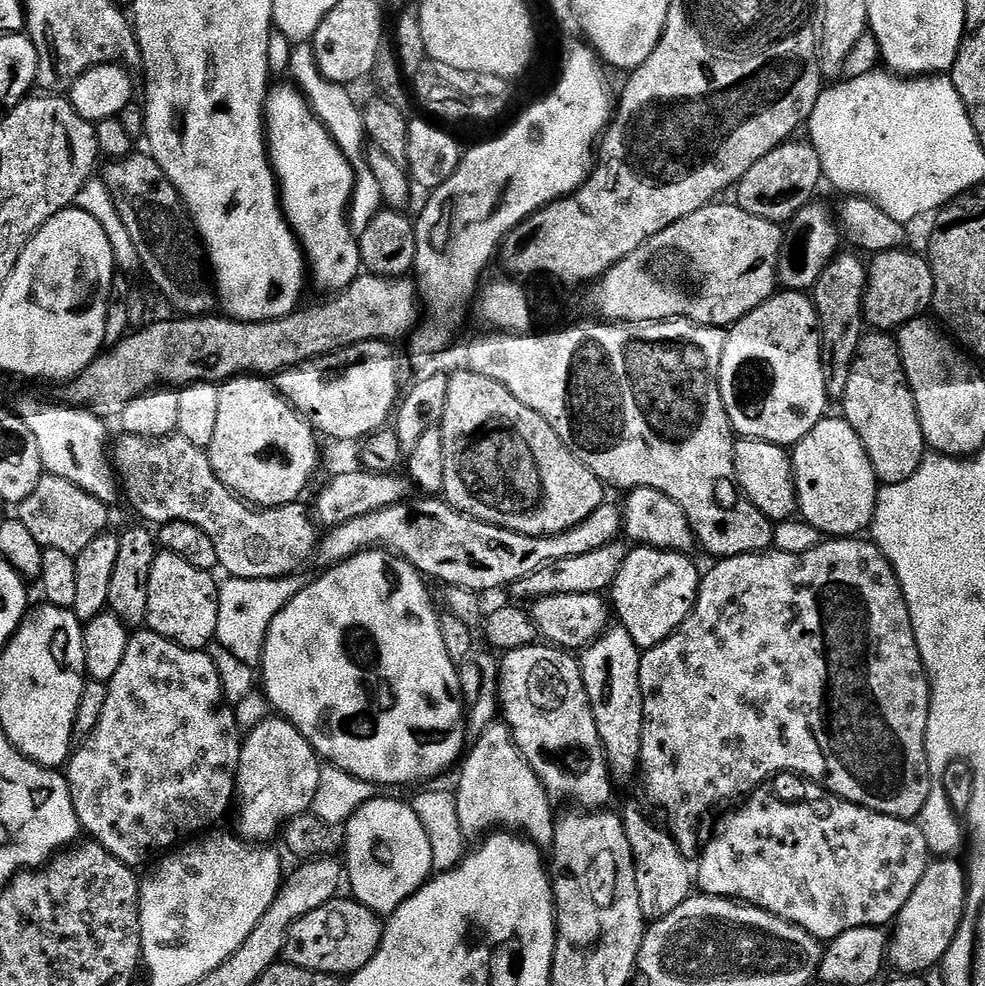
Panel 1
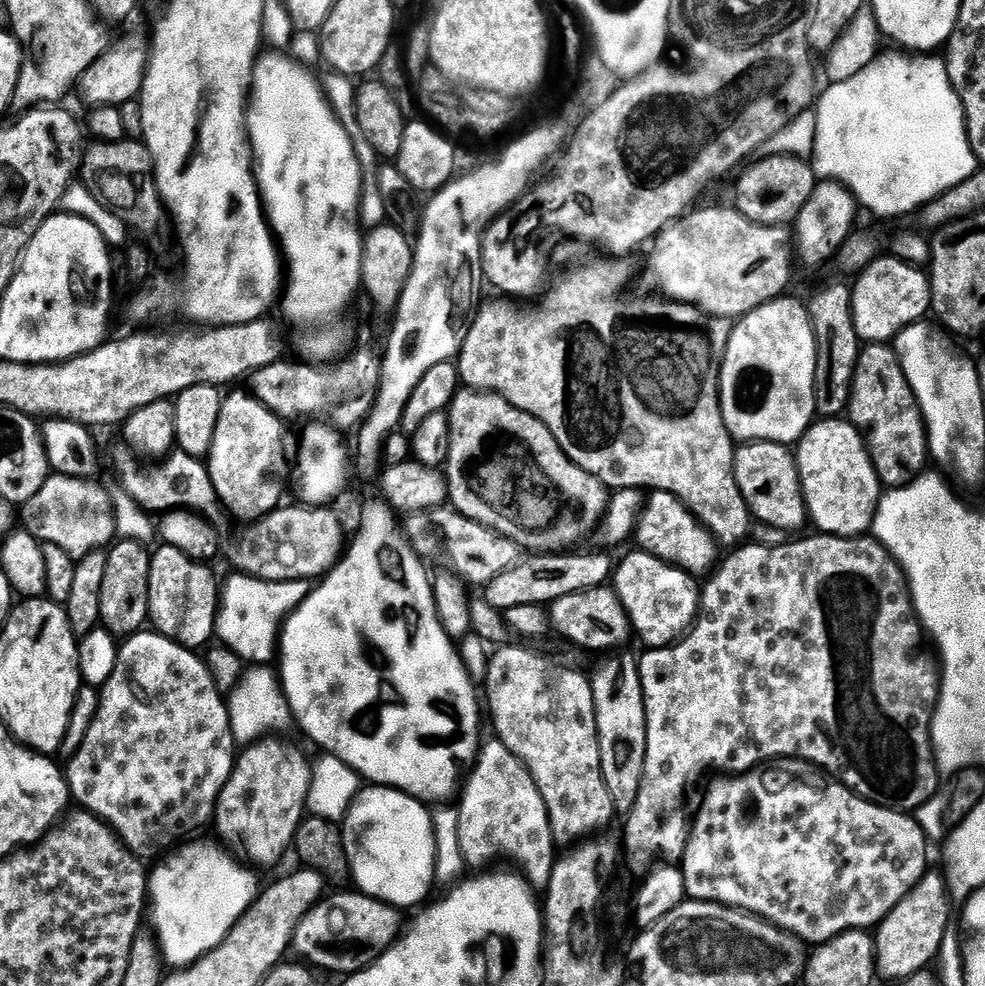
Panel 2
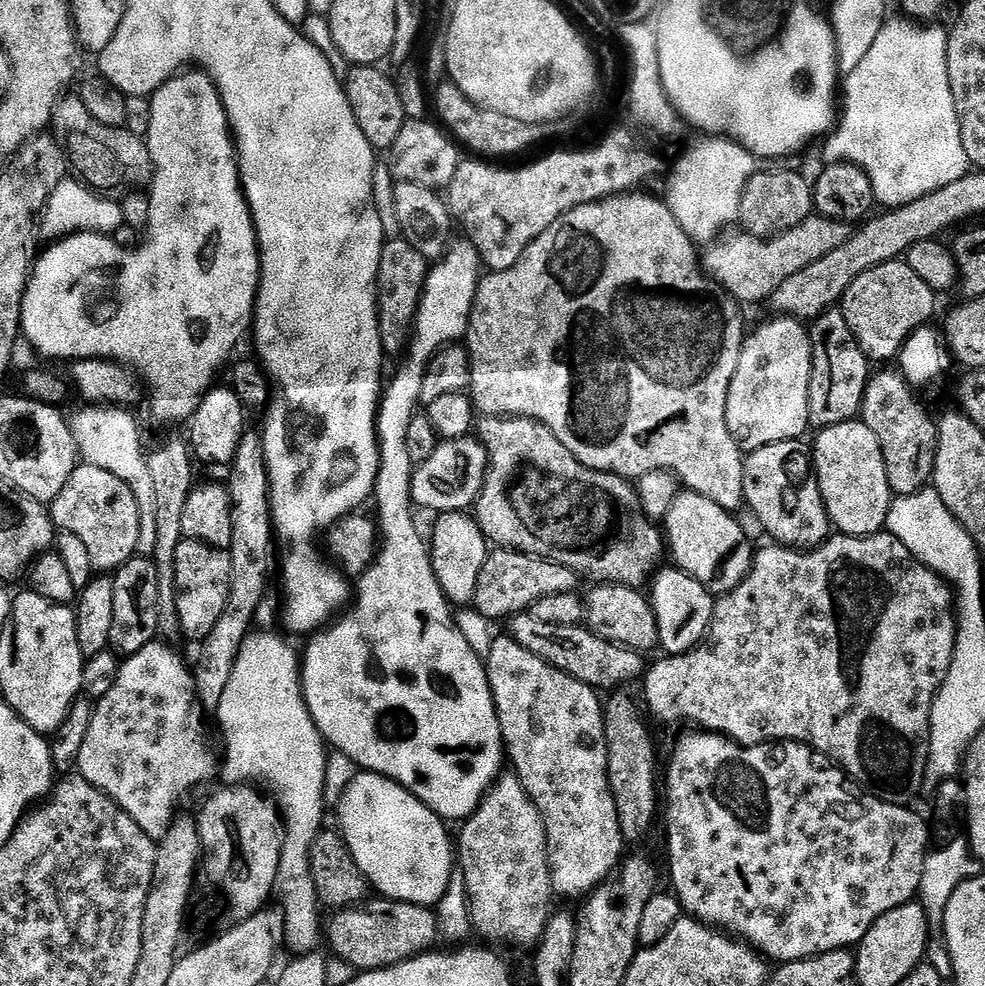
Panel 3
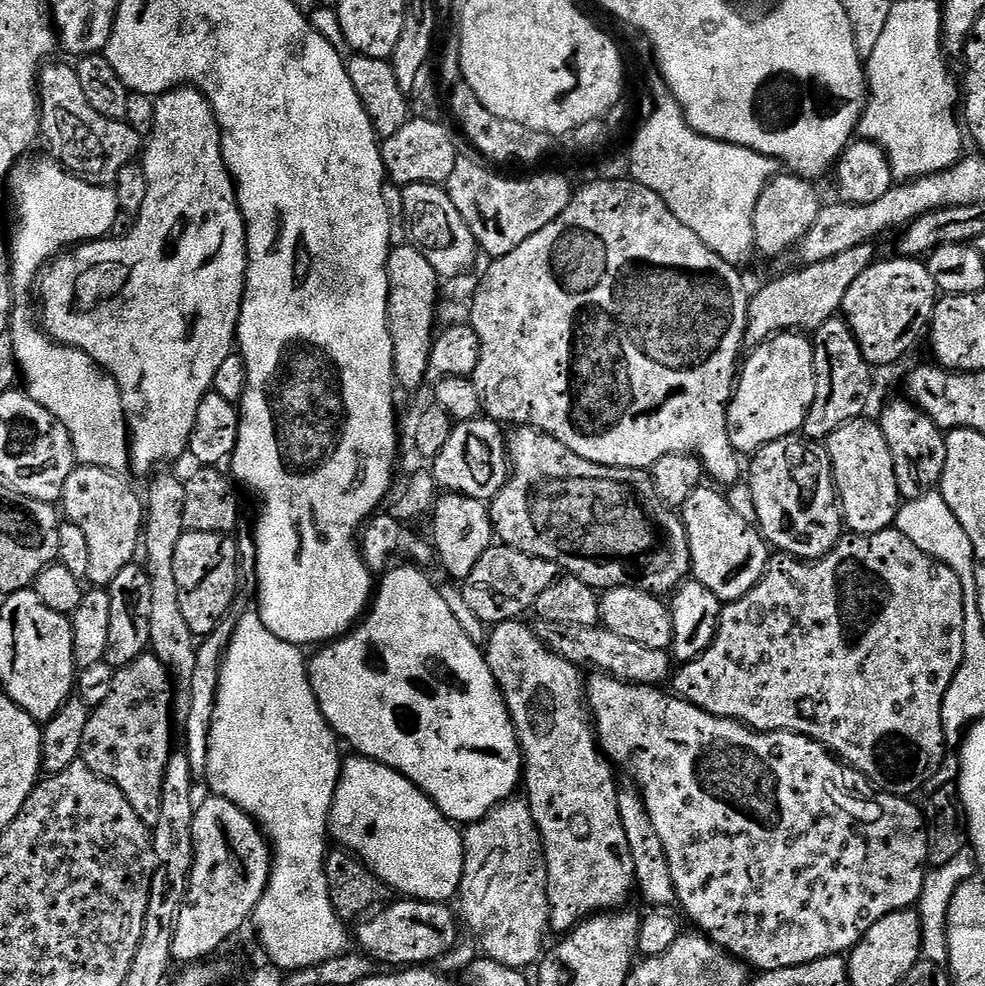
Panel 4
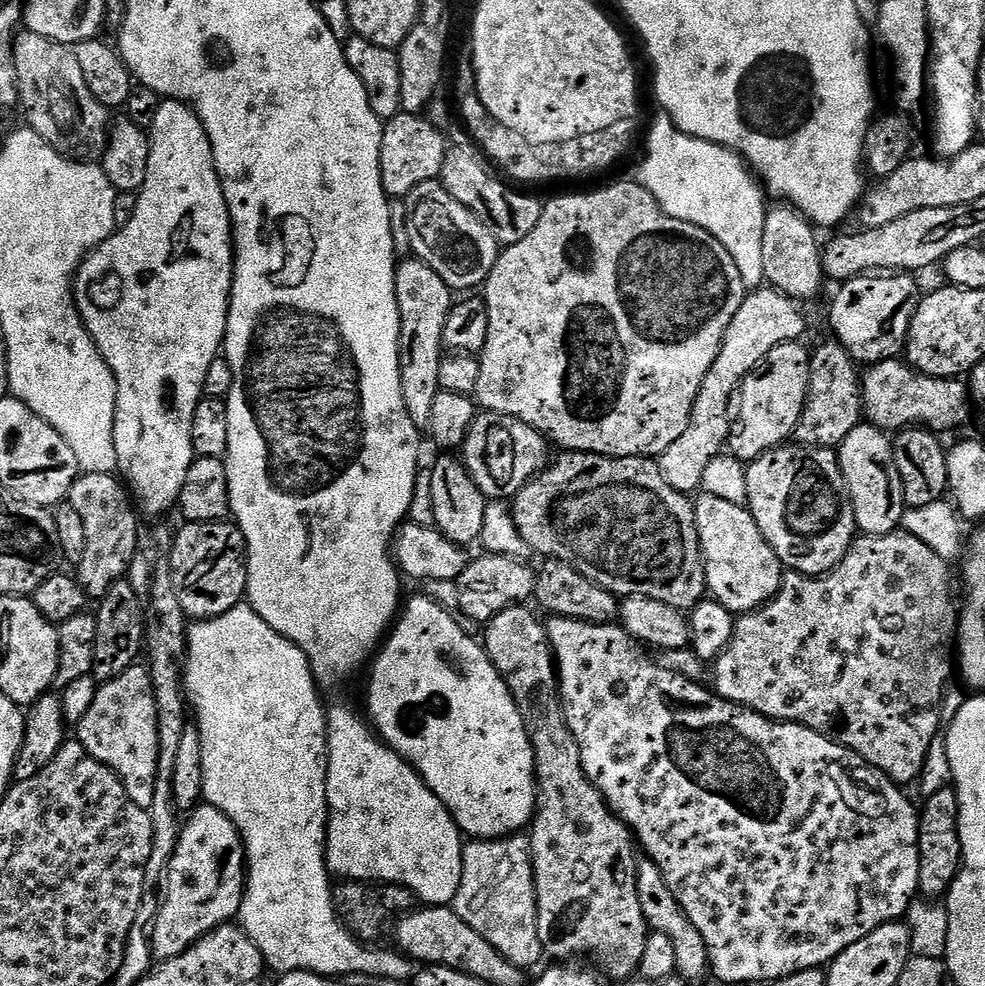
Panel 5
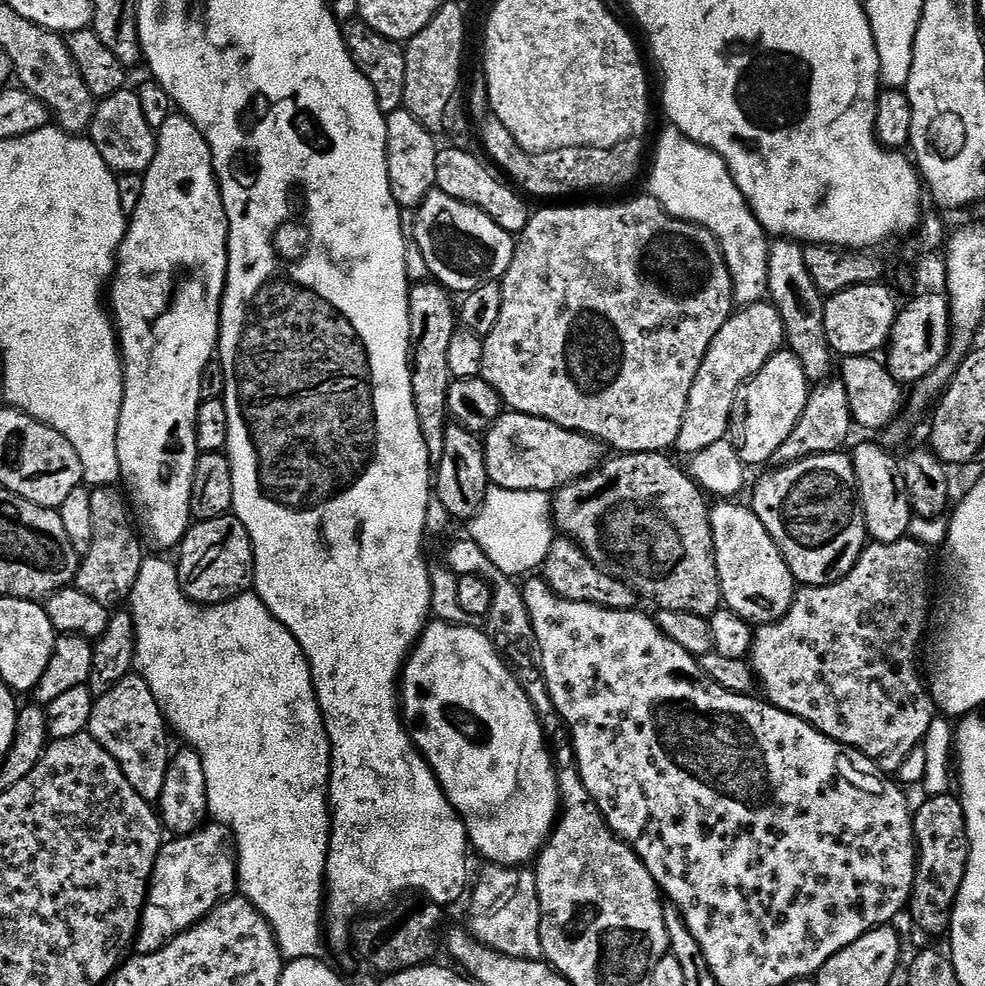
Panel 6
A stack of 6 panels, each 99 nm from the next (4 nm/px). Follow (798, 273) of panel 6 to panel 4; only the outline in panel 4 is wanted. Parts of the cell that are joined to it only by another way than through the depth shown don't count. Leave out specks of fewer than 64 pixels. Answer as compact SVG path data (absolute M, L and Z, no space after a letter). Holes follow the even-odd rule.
M778 174L762 190L754 206L754 238L756 252L764 256L780 256L799 245L800 239L814 226L822 207L822 199L812 189L809 179L795 174Z

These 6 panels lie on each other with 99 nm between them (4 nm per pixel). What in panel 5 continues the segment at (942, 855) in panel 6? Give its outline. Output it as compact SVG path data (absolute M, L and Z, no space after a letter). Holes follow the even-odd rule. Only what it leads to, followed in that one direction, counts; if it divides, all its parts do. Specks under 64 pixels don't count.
M949 786L923 801L919 809L920 833L918 850L920 851L920 869L918 870L919 895L933 902L947 897L949 888L960 872L962 857L960 854L960 832L958 830L958 798L955 787Z

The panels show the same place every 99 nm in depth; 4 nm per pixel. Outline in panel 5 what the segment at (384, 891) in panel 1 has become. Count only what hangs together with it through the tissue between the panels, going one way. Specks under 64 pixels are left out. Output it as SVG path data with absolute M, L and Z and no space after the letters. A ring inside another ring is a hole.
M336 704L329 707L326 712L328 718L328 777L326 778L326 794L328 795L328 870L333 877L345 880L359 880L361 882L383 882L384 884L400 884L403 888L411 890L413 897L420 896L425 905L448 906L455 901L458 886L462 882L462 866L464 865L464 845L460 827L455 818L448 813L448 807L437 798L426 786L426 782L407 764L393 748L389 748L375 731L370 727L369 721L360 716L348 704Z

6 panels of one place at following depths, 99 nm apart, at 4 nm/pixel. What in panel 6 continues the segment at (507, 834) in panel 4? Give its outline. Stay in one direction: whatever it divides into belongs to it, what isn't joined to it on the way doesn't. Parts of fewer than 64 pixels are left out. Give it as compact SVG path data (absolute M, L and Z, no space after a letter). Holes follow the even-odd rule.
M488 866L485 869L472 892L467 927L487 948L514 958L541 959L544 951L535 871L528 866Z

